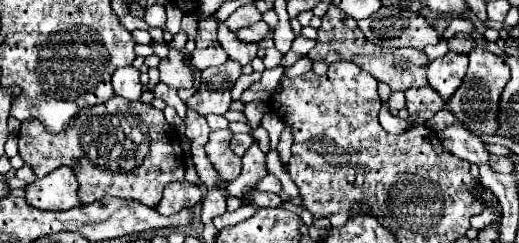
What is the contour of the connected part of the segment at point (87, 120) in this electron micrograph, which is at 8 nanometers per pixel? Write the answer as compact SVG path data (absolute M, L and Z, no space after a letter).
M117 95L107 103L81 109L61 133L47 133L39 121L21 123L19 155L37 177L49 175L59 165L71 167L81 185L81 203L115 195L157 207L165 185L181 181L185 175L177 129L165 121L163 111Z

